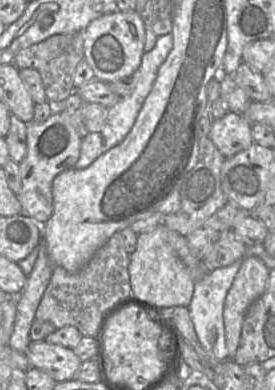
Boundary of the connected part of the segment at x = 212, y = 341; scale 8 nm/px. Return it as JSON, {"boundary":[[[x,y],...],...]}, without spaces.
{"boundary":[[[237,260],[229,266],[213,271],[205,271],[202,277],[196,280],[193,296],[188,306],[190,317],[201,346],[217,361],[231,359],[226,345],[223,307],[227,292],[240,269],[241,263],[242,260]]]}

